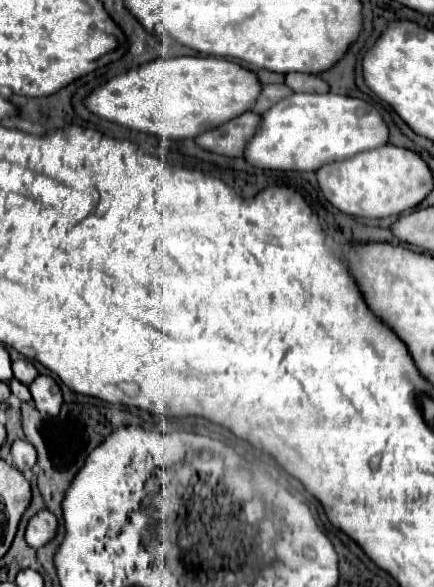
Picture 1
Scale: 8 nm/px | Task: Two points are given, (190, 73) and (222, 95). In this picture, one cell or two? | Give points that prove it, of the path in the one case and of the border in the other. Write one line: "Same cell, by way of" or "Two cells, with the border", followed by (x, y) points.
Same cell, by way of (201, 81), (208, 97), (221, 98)

